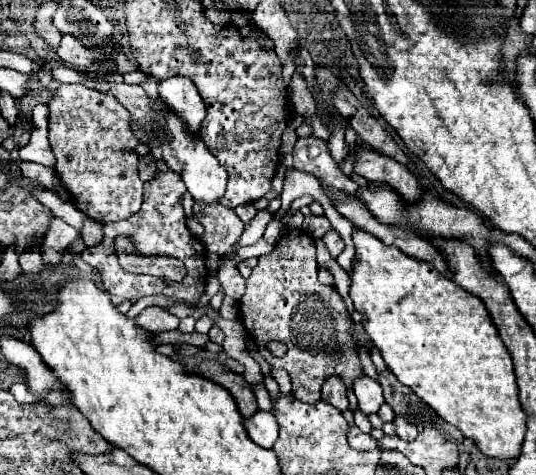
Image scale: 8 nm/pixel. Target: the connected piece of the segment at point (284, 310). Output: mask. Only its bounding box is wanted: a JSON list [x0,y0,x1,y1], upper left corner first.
[239,230,363,403]

